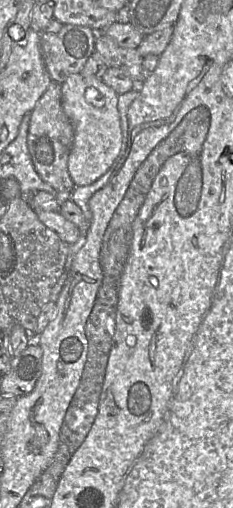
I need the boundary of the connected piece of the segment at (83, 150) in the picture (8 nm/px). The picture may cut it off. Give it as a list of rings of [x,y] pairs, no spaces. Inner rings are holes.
[[[71,74],[61,84],[62,109],[73,126],[68,172],[75,186],[86,186],[103,176],[114,164],[122,147],[118,94],[102,79]]]

